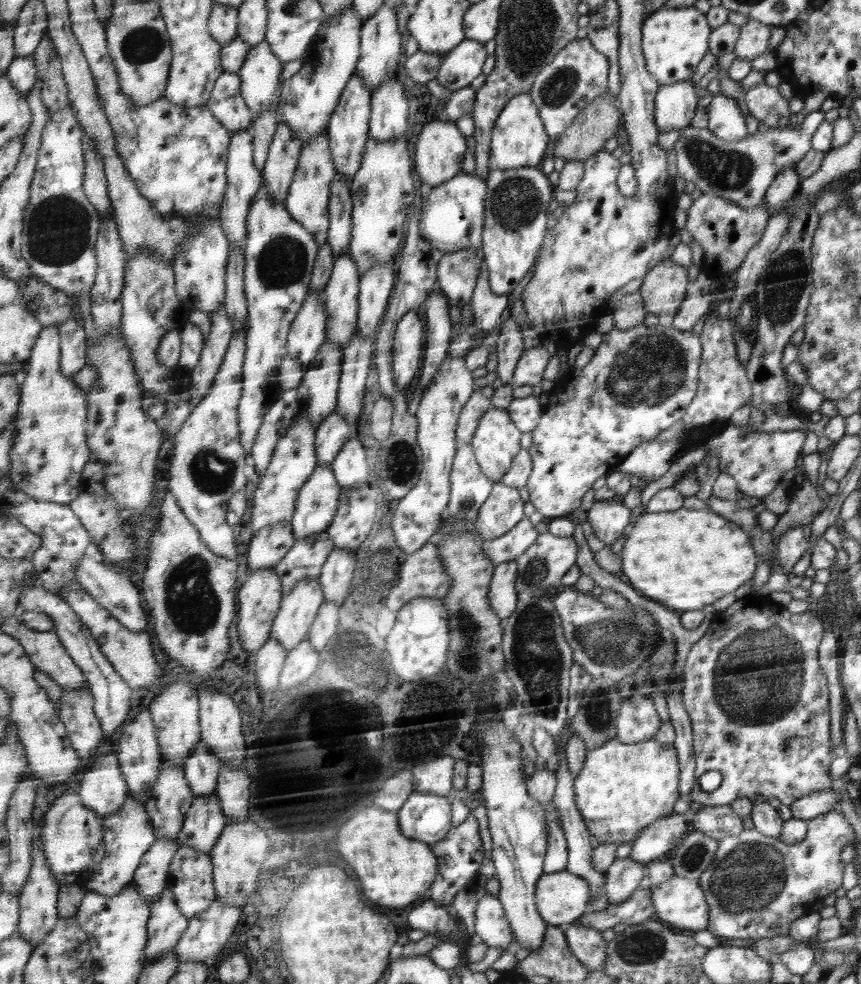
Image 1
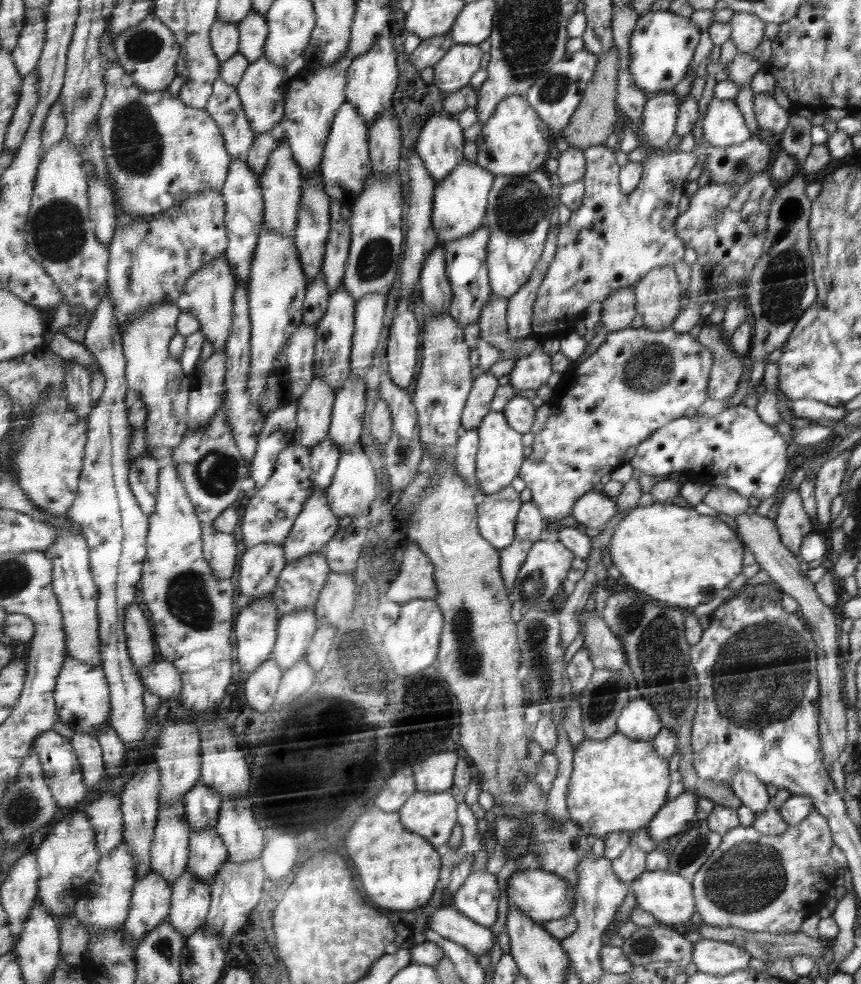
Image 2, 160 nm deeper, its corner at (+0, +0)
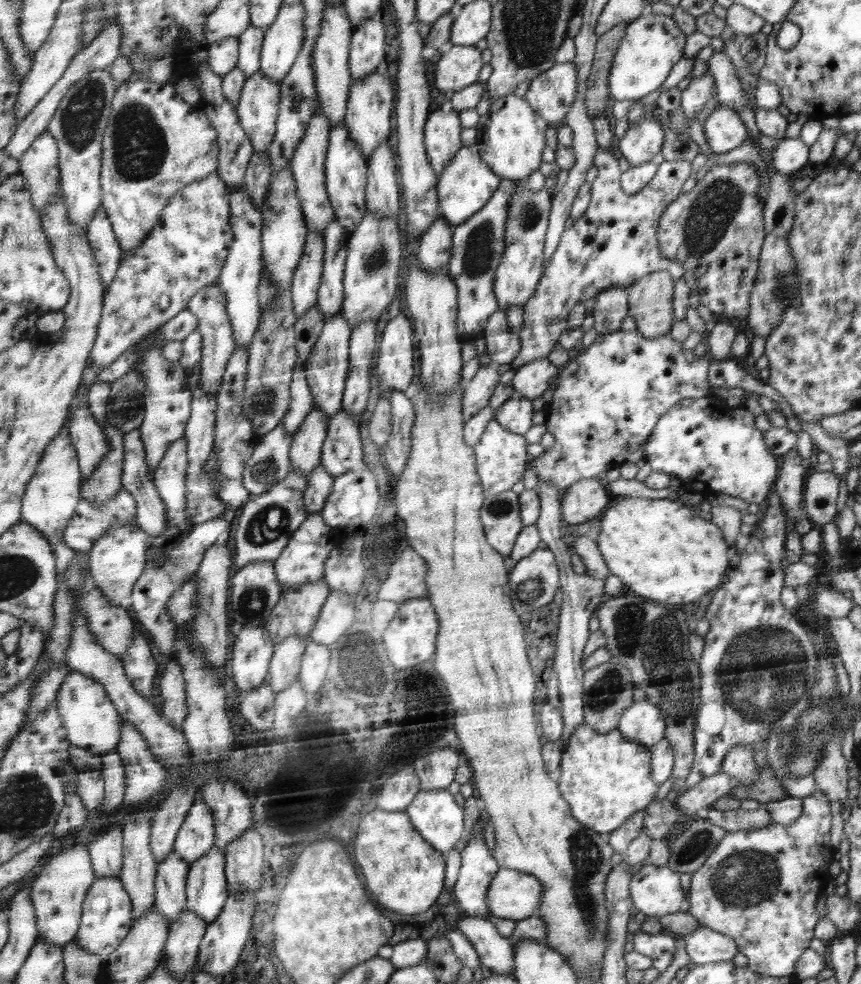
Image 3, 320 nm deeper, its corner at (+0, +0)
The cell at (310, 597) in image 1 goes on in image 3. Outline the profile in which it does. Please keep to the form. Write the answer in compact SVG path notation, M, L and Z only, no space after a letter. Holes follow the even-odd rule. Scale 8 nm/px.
M292 636L275 645L270 672L266 678L275 695L286 690L297 680L301 667L301 658L309 642L310 637Z

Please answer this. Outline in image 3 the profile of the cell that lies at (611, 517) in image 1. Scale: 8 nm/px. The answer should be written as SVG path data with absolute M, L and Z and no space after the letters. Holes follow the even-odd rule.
M583 478L564 492L561 514L564 523L577 526L596 518L608 504L608 494L597 478Z

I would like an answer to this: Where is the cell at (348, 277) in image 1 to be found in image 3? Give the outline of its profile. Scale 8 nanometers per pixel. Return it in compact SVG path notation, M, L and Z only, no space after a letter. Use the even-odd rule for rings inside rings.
M340 310L340 313L325 319L322 333L307 358L306 375L314 399L313 406L314 409L323 408L329 424L343 407L343 393L346 390L347 374L350 372L351 333L351 324Z

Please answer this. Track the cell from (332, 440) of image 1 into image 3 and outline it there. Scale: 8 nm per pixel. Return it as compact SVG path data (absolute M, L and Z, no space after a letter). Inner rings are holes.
M322 464L307 477L308 485L304 496L307 514L321 512L334 488L335 477Z

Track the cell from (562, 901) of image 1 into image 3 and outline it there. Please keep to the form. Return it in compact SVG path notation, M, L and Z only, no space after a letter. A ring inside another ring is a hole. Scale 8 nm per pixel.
M500 868L489 890L490 918L517 921L532 917L544 897L544 883L535 875Z

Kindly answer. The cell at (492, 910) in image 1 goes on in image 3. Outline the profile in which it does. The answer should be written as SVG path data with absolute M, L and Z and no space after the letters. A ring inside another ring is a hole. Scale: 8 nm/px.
M480 821L474 824L467 844L461 852L461 867L458 880L454 886L454 896L456 901L459 902L460 908L468 916L490 918L489 890L500 866L495 859L495 855L490 853L490 849L486 845L483 828Z

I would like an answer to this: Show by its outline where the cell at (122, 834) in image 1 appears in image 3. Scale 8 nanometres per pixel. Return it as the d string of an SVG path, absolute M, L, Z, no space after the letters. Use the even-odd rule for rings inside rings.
M120 876L104 877L97 881L87 893L83 901L82 924L78 936L74 938L82 950L101 956L106 960L119 948L134 924L132 919L133 903L131 894L124 888Z

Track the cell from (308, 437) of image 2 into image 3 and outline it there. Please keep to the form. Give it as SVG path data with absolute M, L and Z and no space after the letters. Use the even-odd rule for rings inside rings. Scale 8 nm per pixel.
M312 406L307 419L291 437L293 440L289 450L291 468L302 470L308 477L313 469L321 464L323 444L329 426L328 416L324 415L323 408L314 409Z

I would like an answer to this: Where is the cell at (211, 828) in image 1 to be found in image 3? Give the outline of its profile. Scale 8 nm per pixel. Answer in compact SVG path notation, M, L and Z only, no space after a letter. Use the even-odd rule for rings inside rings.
M218 846L213 847L199 861L189 865L186 882L185 908L195 912L208 925L214 922L227 902L226 854Z

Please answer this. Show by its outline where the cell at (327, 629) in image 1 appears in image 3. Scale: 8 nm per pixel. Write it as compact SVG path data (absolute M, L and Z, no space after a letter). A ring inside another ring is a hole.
M310 640L301 658L301 667L297 680L301 682L305 693L316 694L324 684L327 670L332 666L334 656L333 647L324 646Z

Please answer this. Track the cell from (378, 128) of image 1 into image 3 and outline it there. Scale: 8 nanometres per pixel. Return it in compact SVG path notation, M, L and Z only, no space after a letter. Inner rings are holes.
M388 141L376 149L368 161L368 186L366 186L366 210L396 218L399 215L400 188L396 178L398 164L392 157Z

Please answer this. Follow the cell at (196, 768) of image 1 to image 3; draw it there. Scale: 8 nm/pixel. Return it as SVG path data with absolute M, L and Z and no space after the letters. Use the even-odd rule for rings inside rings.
M201 799L188 814L183 829L176 837L174 849L188 865L199 861L215 844L215 816L212 808Z

